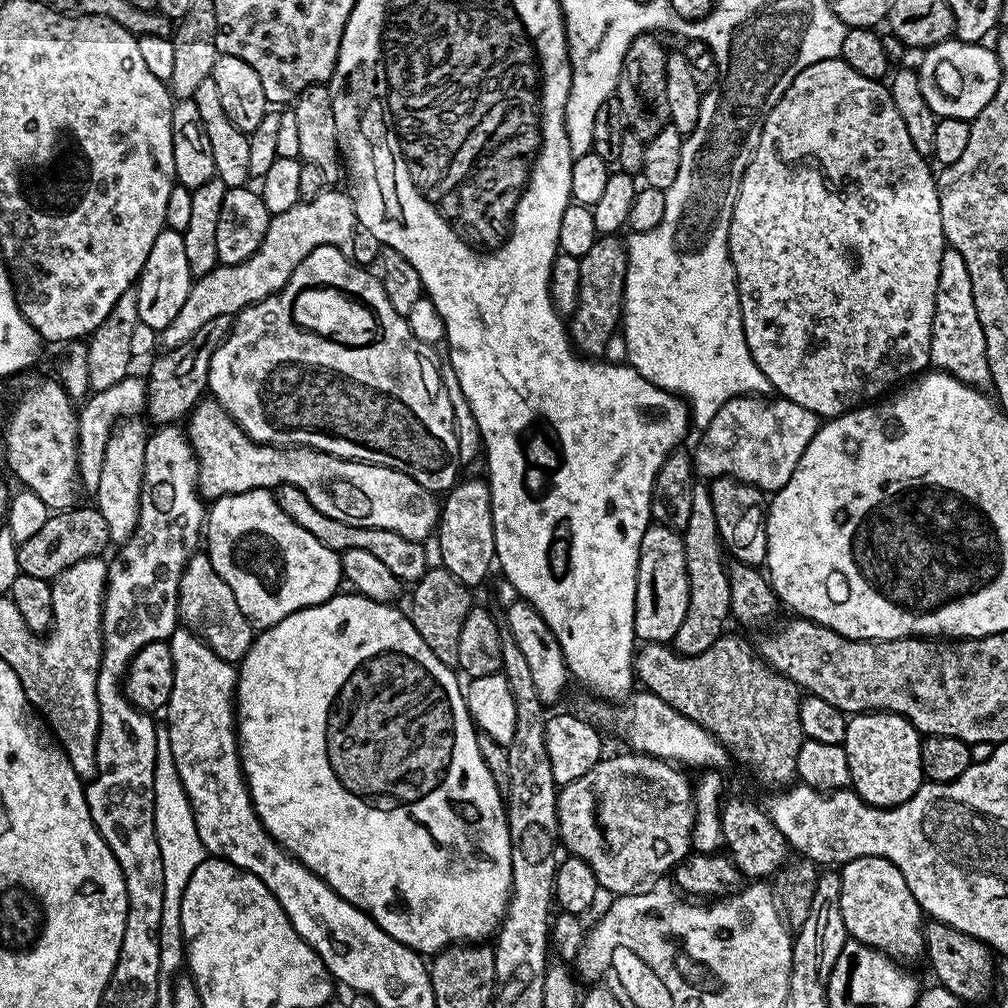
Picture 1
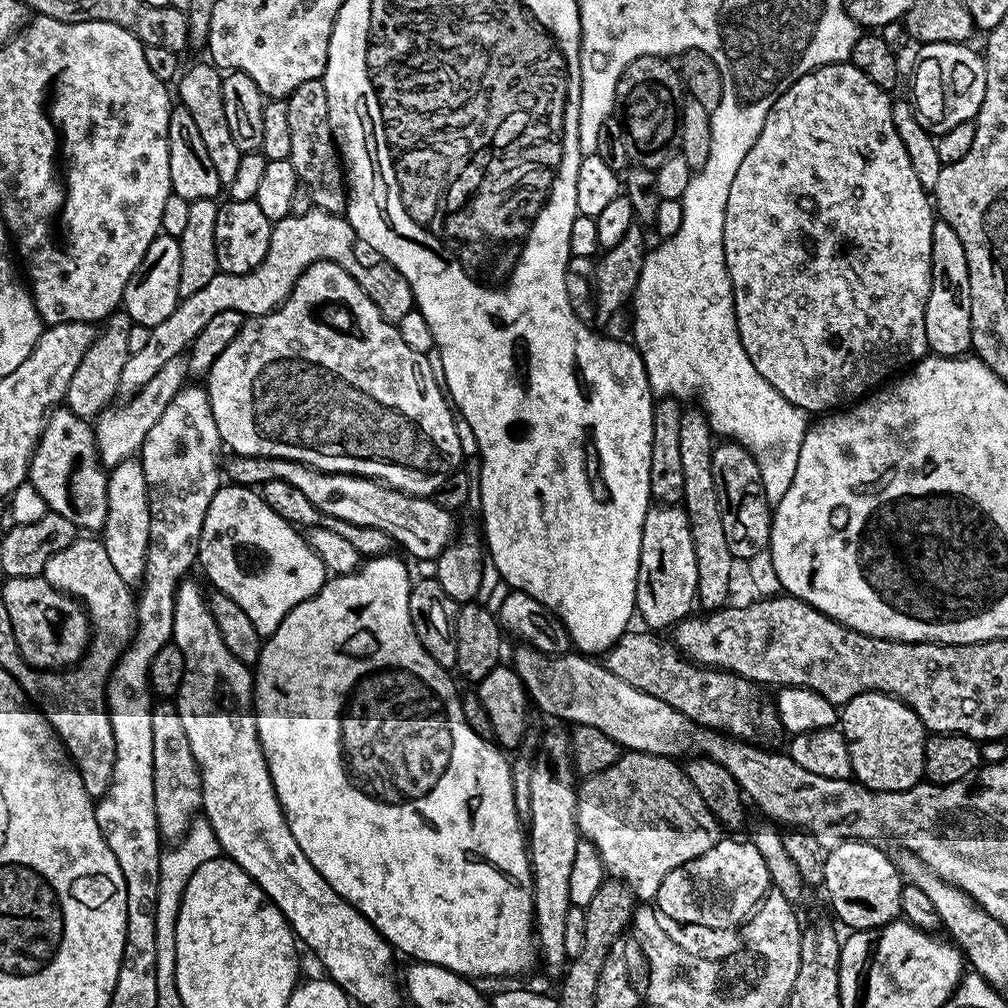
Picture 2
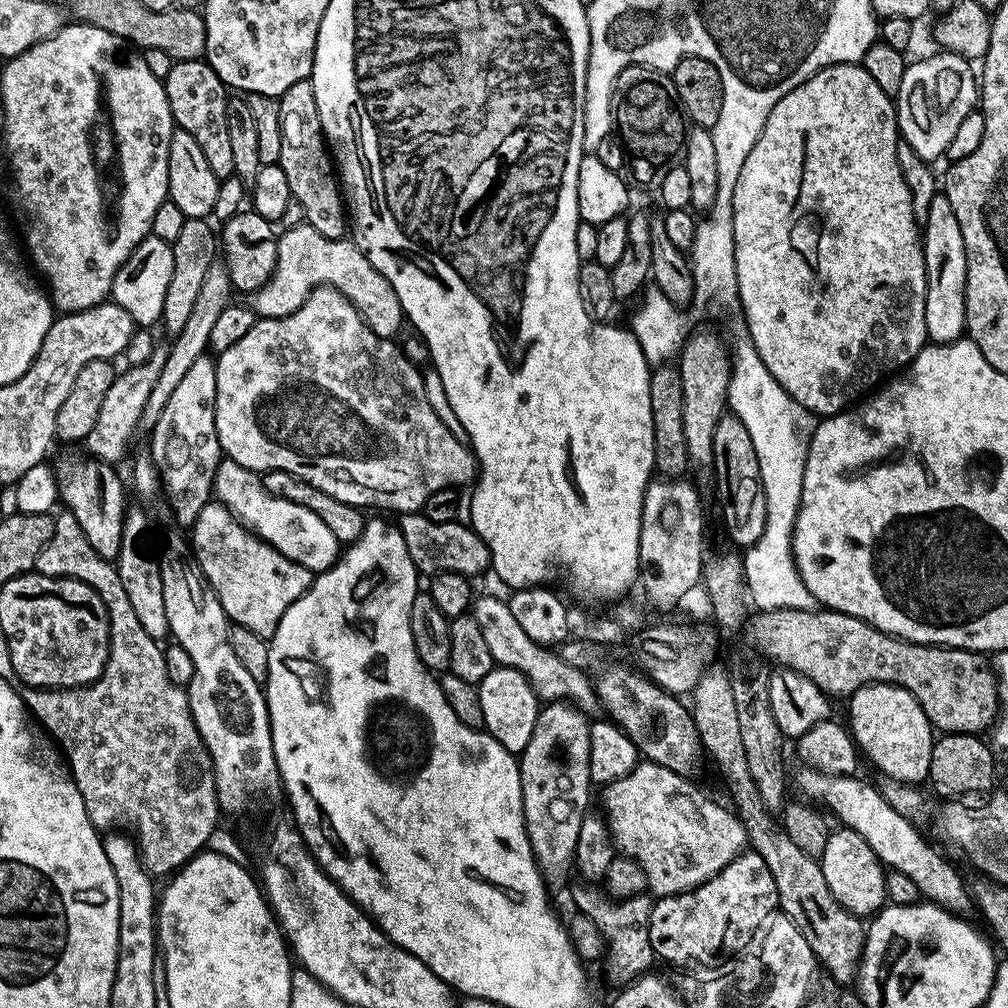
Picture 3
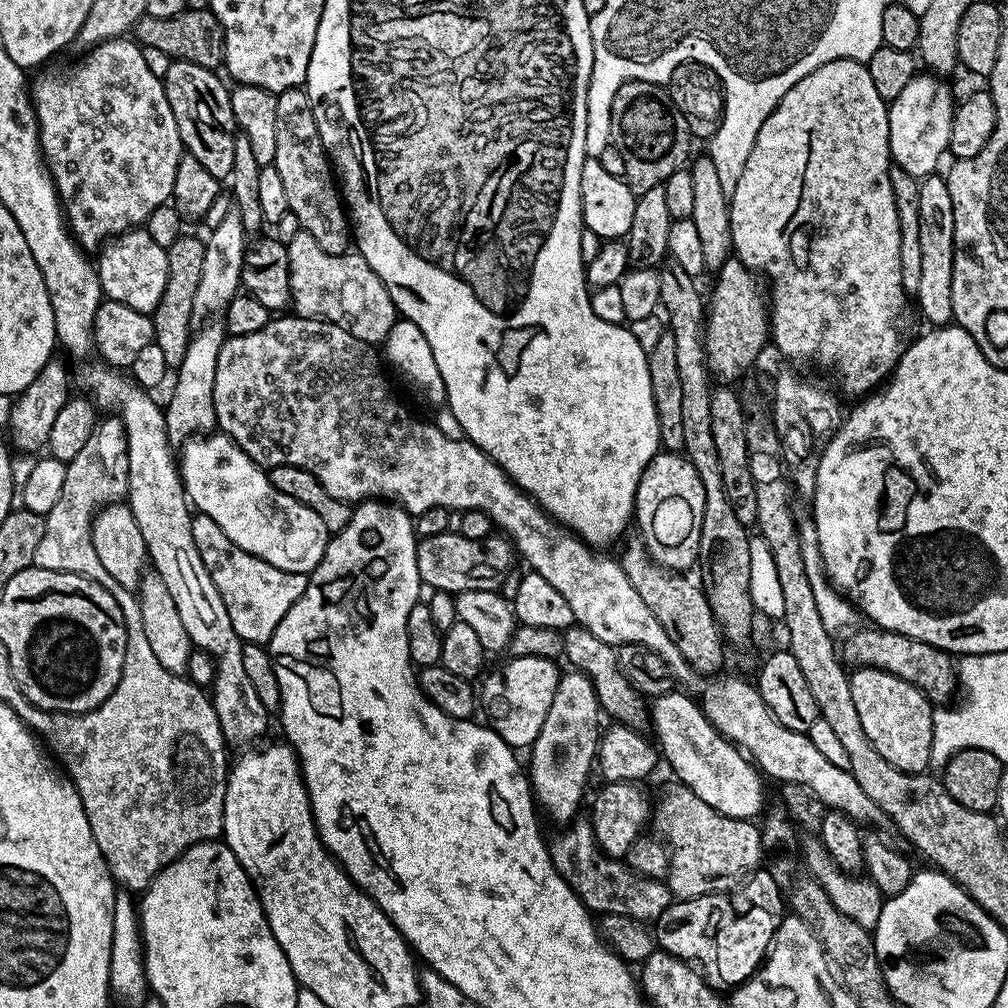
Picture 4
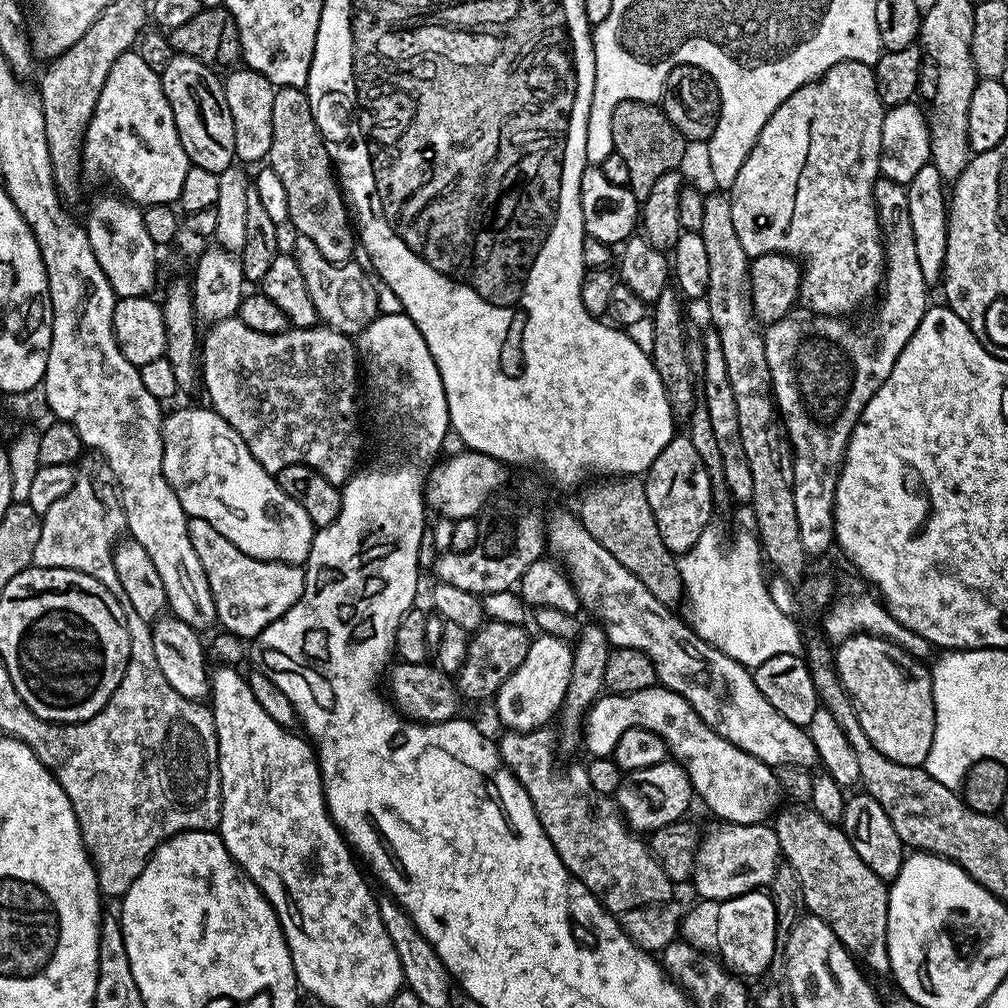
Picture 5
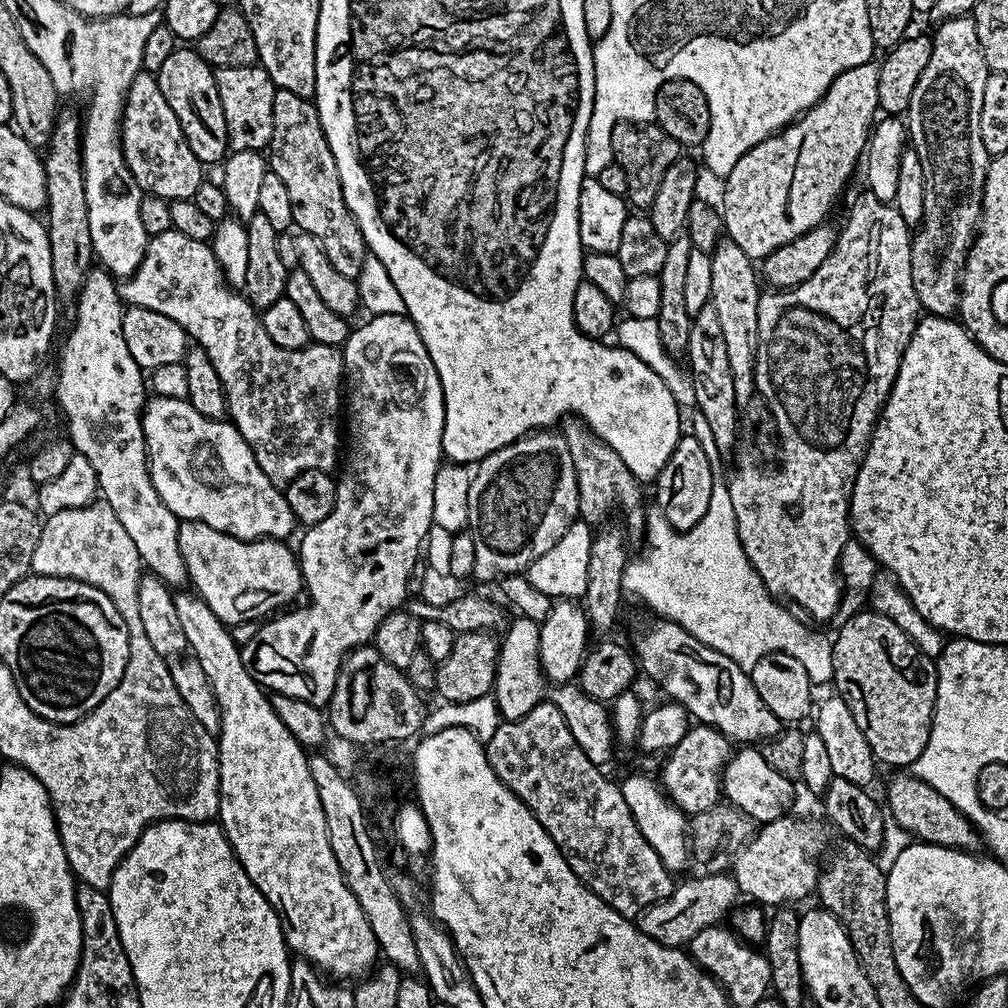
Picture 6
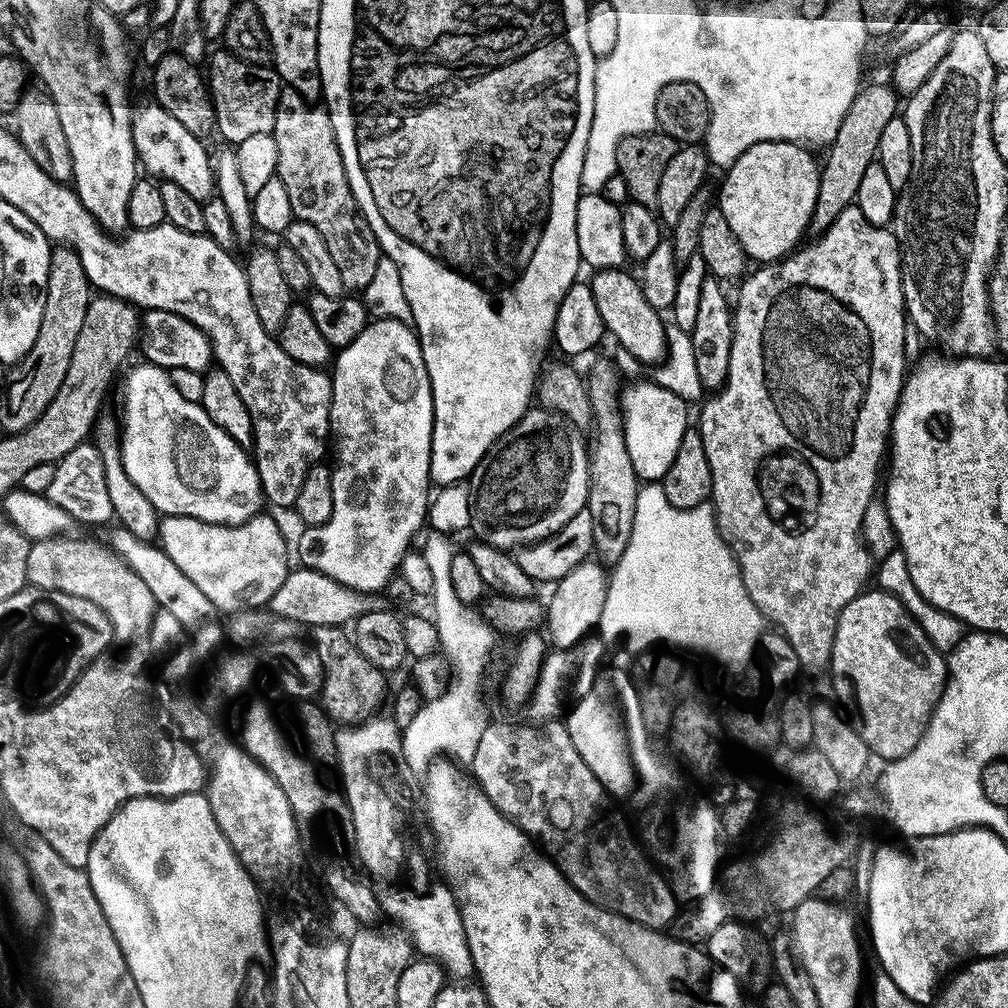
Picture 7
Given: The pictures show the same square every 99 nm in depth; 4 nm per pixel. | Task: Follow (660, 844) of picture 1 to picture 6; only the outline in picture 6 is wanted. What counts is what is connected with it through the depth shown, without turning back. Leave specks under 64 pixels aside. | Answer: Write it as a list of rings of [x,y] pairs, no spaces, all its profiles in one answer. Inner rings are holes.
[[[785,814],[772,823],[765,823],[755,833],[740,852],[736,853],[731,861],[730,875],[736,880],[739,891],[751,898],[757,905],[788,906],[792,900],[804,900],[808,895],[812,896],[817,891],[817,880],[822,871],[820,855],[828,844],[828,832],[822,825],[814,820],[795,820],[792,814]]]

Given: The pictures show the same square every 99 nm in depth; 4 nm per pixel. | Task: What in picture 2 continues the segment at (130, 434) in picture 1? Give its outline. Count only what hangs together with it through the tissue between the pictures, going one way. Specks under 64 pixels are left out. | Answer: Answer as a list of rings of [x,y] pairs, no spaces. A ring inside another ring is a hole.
[[[123,459],[108,472],[106,490],[106,522],[102,533],[102,543],[110,557],[114,570],[130,586],[136,586],[144,579],[146,554],[150,542],[150,502],[146,474],[140,460]]]

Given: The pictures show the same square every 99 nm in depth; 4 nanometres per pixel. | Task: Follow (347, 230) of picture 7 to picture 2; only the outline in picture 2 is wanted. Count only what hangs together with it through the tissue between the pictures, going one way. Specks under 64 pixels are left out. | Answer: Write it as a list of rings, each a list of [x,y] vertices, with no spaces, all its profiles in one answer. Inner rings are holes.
[[[323,79],[302,82],[298,90],[294,90],[286,98],[288,113],[290,114],[290,154],[296,178],[299,183],[310,190],[313,208],[320,208],[323,212],[343,213],[348,207],[348,189],[346,187],[346,172],[342,167],[342,157],[336,147],[336,139],[330,130],[330,105],[326,102],[326,86]]]

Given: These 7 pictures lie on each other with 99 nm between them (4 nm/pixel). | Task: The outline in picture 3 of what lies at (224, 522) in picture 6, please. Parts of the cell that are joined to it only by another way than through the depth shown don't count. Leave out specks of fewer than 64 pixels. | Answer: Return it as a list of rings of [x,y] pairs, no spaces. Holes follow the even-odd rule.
[[[227,458],[221,459],[216,471],[214,496],[236,515],[237,520],[265,540],[274,550],[278,550],[286,558],[306,566],[313,574],[319,574],[331,566],[342,551],[339,540],[330,534],[326,522],[318,518],[318,514],[306,510],[306,506],[298,506],[294,502],[286,502],[286,498],[274,498],[266,490],[263,479],[255,472],[238,466],[238,462]]]

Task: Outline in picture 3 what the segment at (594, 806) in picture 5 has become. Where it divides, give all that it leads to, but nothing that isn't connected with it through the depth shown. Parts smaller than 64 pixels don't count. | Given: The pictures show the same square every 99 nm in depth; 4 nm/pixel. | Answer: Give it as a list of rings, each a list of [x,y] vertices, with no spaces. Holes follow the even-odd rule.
[[[592,882],[573,883],[570,888],[575,911],[588,915],[597,923],[598,930],[606,937],[606,955],[603,957],[604,972],[615,986],[633,984],[638,977],[645,975],[654,961],[650,942],[650,914],[654,903],[651,895],[613,898],[603,887]]]

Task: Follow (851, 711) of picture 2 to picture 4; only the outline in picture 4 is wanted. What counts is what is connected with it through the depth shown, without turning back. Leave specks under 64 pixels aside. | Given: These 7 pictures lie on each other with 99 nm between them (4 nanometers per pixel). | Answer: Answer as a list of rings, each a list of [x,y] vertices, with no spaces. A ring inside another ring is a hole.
[[[858,668],[849,675],[850,694],[854,694],[854,706],[866,738],[898,770],[920,774],[929,767],[932,749],[932,709],[928,697],[910,682],[877,668]]]

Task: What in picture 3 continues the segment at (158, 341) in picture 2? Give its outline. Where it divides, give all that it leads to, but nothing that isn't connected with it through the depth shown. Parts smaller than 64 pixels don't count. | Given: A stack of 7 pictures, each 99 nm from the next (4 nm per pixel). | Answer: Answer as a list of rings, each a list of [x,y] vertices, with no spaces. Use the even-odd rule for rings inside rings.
[[[308,223],[293,228],[285,228],[279,233],[276,241],[278,258],[274,266],[274,274],[257,292],[251,293],[250,307],[257,317],[273,320],[294,314],[306,302],[313,290],[321,286],[336,288],[347,300],[360,311],[361,318],[379,336],[395,337],[400,327],[405,327],[406,317],[398,302],[398,294],[394,294],[394,286],[374,270],[368,261],[364,249],[351,239],[335,240],[326,238],[326,234],[318,234],[314,226]],[[157,343],[154,354],[145,364],[128,366],[117,371],[114,382],[110,382],[110,390],[106,390],[106,398],[102,398],[102,407],[98,414],[98,422],[94,422],[94,430],[90,430],[86,441],[87,455],[104,460],[107,464],[115,465],[128,452],[128,442],[136,427],[141,427],[146,402],[150,402],[150,390],[154,390],[154,382],[158,382],[158,374],[168,357],[169,345]]]

